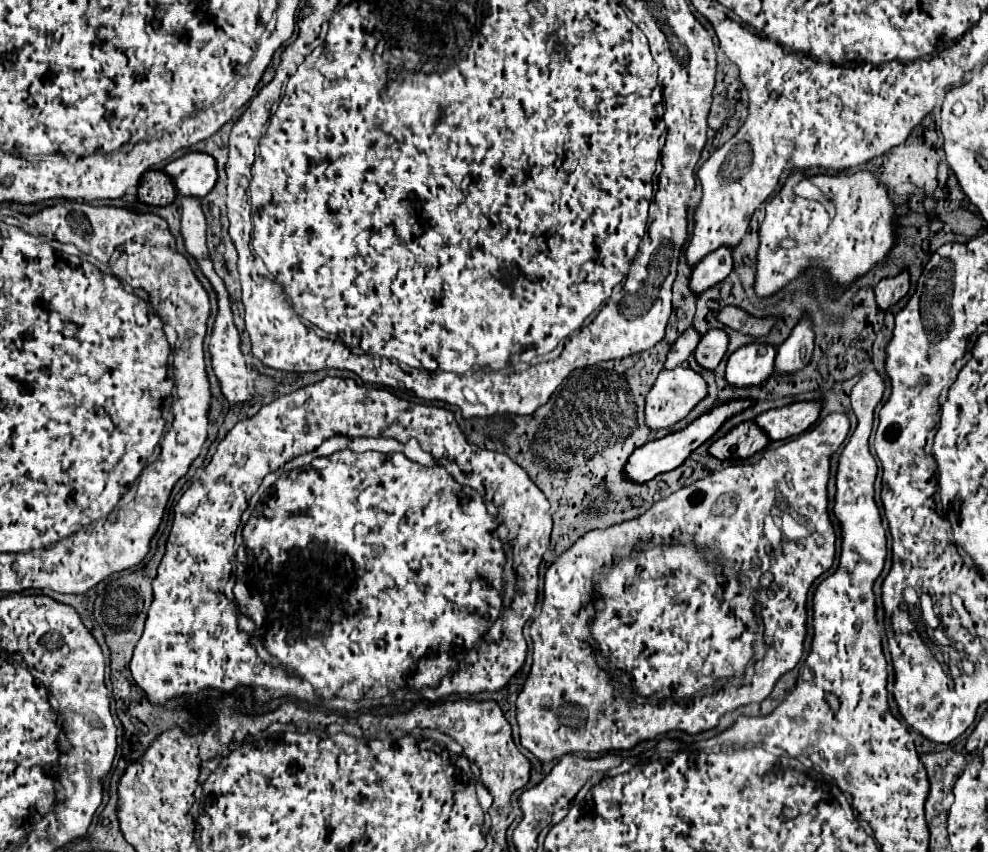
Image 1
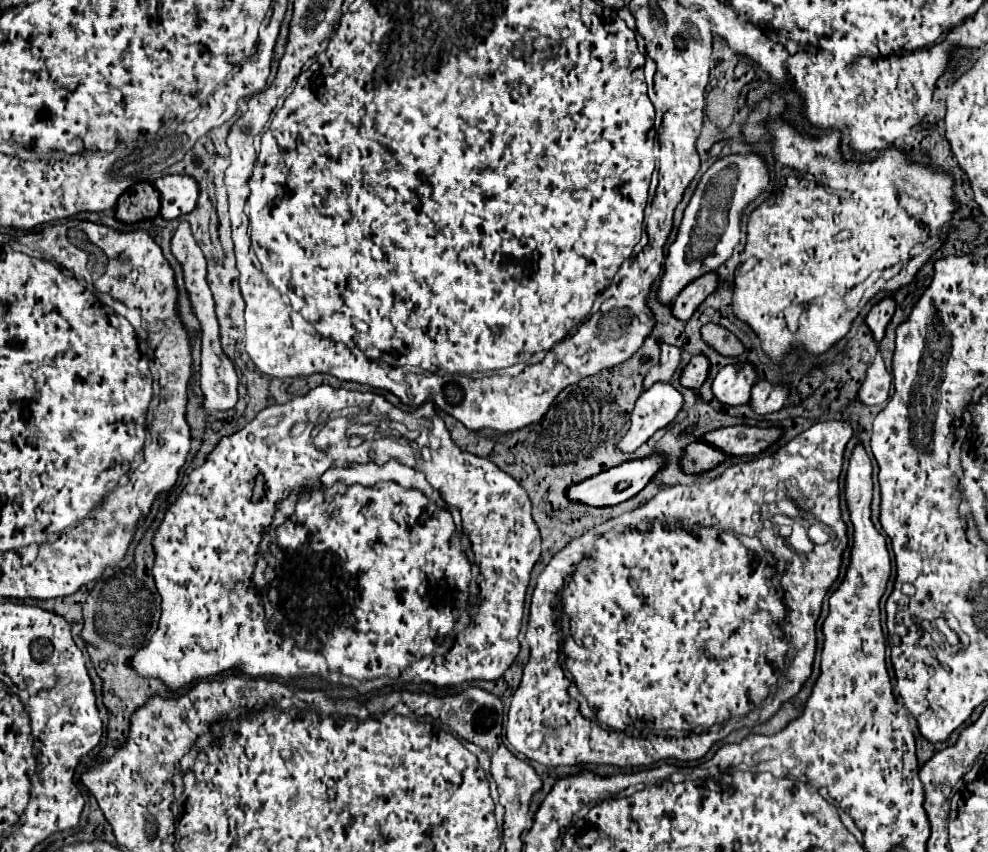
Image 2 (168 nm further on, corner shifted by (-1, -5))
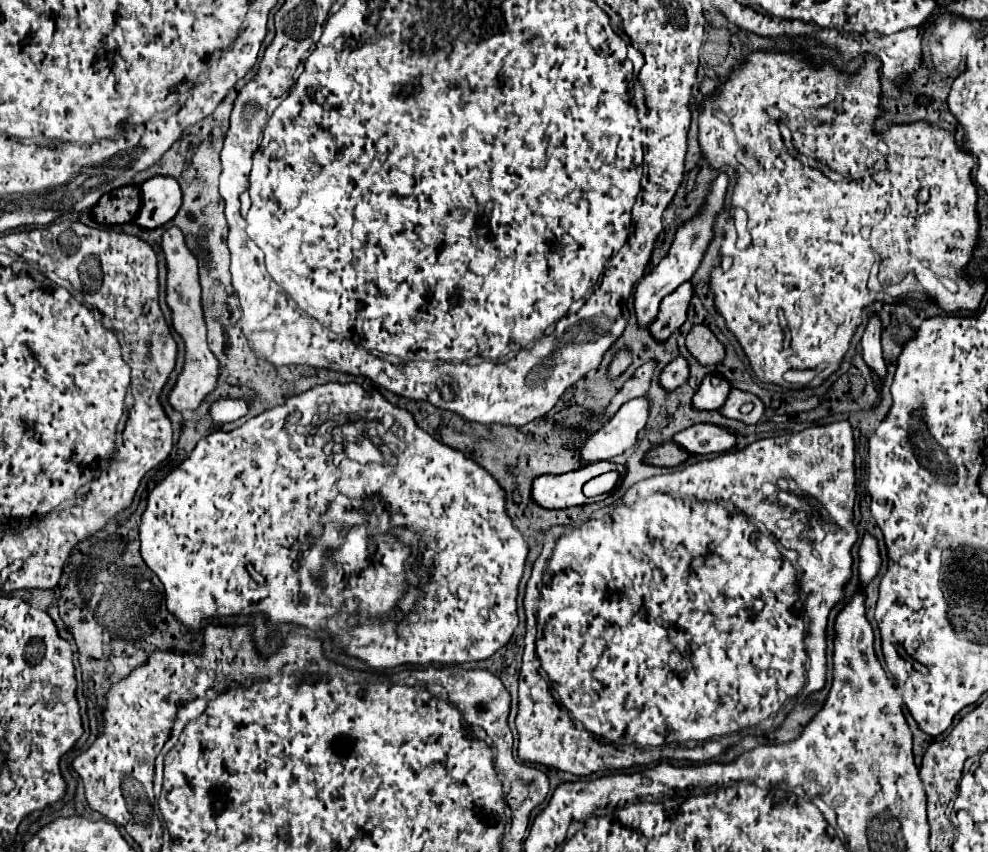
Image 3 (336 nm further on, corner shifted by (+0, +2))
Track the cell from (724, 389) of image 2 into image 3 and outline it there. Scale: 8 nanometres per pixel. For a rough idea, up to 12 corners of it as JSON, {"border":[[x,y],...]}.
{"border":[[707,373],[693,397],[697,409],[719,409],[731,393],[731,383]]}

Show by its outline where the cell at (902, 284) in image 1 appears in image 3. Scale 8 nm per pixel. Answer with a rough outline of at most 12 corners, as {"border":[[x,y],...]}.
{"border":[[869,317],[861,339],[869,369],[885,377],[881,355],[881,317]]}

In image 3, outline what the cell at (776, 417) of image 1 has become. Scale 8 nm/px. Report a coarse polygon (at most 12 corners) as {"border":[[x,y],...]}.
{"border":[[693,425],[673,437],[689,453],[725,453],[737,431]]}

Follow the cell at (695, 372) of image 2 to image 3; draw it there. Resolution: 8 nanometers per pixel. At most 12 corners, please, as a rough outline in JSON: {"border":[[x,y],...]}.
{"border":[[679,355],[659,377],[667,391],[689,379],[689,363]]}

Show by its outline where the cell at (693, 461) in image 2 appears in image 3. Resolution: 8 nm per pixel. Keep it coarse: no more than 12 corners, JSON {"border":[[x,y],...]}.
{"border":[[663,443],[645,455],[659,467],[675,467],[689,459],[677,443]]}

